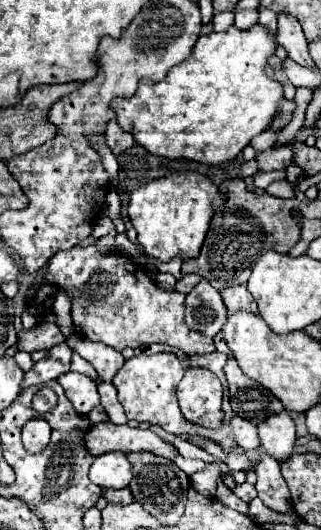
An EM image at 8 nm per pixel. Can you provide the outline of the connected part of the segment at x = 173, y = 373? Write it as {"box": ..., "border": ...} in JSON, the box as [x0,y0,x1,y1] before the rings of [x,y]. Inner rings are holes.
{"box":[113,351,235,453],"border":[[[213,351],[209,355],[193,355],[188,357],[185,363],[181,363],[173,353],[153,353],[153,355],[135,355],[131,359],[125,361],[125,365],[117,371],[113,383],[119,391],[119,401],[125,409],[125,415],[127,419],[135,419],[135,421],[147,421],[151,425],[159,425],[163,427],[165,431],[169,433],[191,433],[191,435],[201,435],[201,437],[209,437],[209,439],[215,439],[219,443],[223,443],[223,449],[225,453],[233,451],[235,440],[231,438],[231,435],[227,435],[230,420],[235,416],[231,409],[228,382],[223,373],[223,367],[227,363],[227,355],[219,351]],[[187,367],[204,367],[215,373],[223,385],[223,399],[222,408],[224,412],[224,420],[222,427],[219,429],[210,429],[209,427],[203,427],[203,425],[193,425],[191,421],[187,421],[183,417],[183,413],[179,411],[179,404],[177,395],[175,395],[175,389],[185,373]]]}

